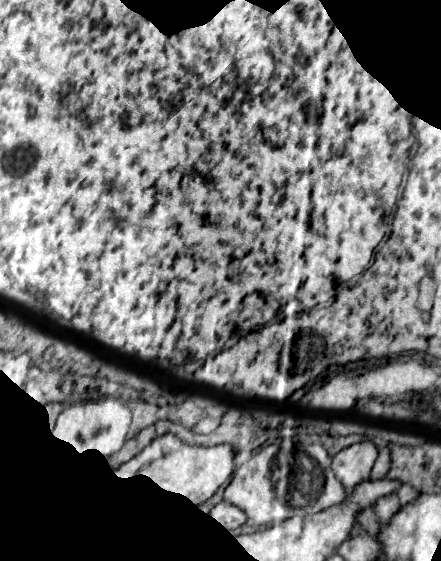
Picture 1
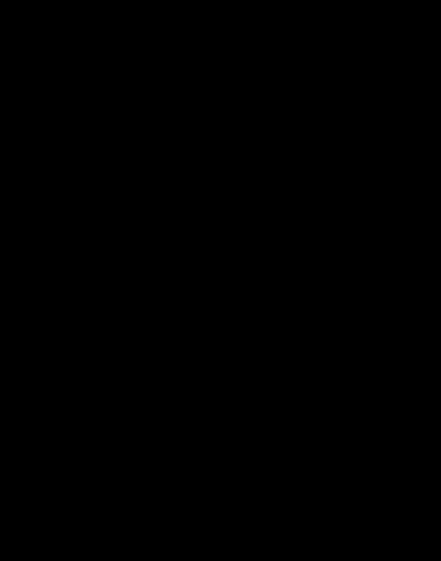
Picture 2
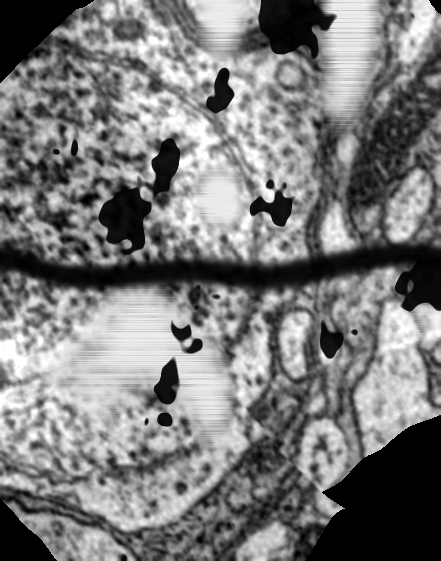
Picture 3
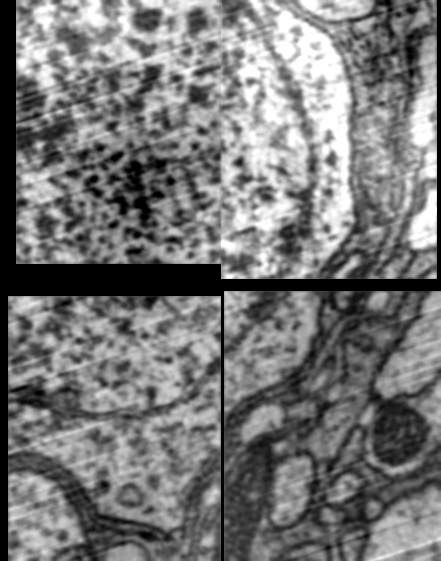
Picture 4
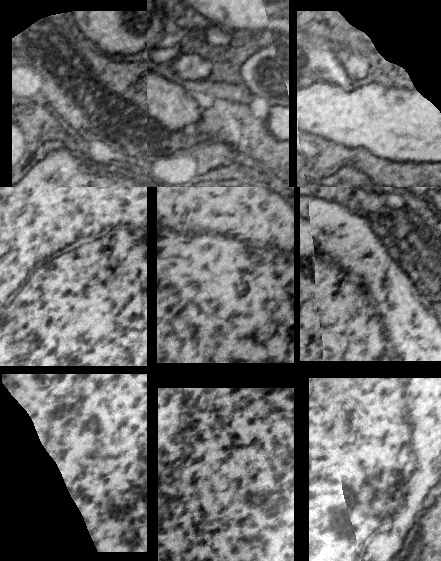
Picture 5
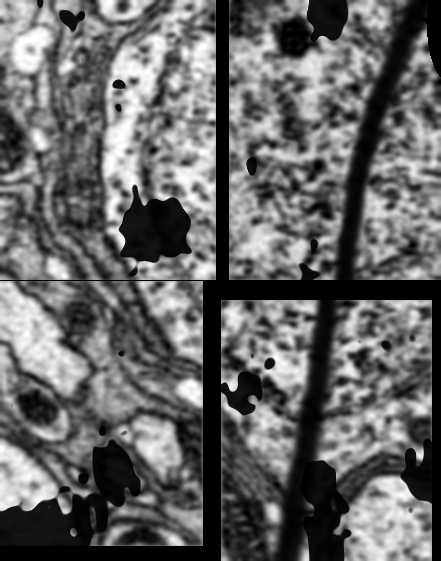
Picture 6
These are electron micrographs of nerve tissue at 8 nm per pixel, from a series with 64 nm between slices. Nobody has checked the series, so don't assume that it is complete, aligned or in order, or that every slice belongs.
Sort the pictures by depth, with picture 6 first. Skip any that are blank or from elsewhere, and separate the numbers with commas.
6, 5, 4, 3, 1

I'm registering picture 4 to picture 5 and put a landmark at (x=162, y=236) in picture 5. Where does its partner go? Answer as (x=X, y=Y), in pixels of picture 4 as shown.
(x=195, y=374)

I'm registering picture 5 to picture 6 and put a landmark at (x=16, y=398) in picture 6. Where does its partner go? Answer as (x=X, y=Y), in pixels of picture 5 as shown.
(x=305, y=58)

